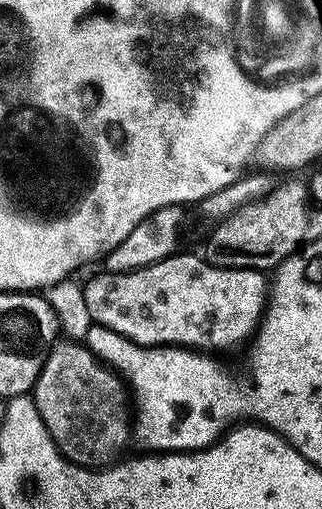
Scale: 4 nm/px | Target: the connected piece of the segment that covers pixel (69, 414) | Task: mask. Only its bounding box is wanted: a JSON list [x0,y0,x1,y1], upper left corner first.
[33,340,133,471]

